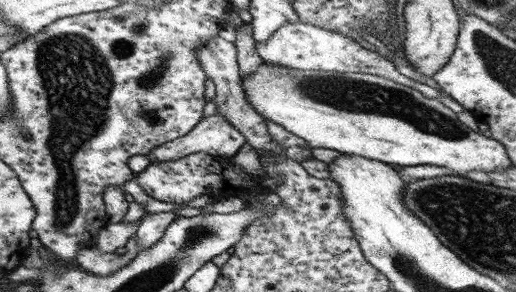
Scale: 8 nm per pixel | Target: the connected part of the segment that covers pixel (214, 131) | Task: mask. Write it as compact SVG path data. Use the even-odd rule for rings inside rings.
M214 113L202 118L189 133L152 148L147 158L150 163L165 162L197 151L230 158L245 142L241 133Z

